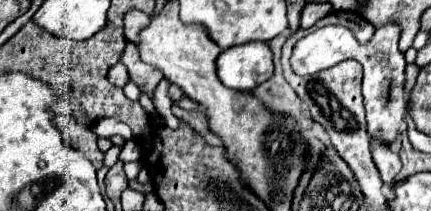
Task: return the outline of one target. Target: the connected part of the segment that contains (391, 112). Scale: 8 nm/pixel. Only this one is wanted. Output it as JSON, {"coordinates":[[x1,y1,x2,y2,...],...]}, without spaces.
{"coordinates":[[387,25,377,29,377,35,367,43,361,45,353,59,363,65,363,99,367,109,367,129,373,137,383,139,385,143,393,143,397,139,397,129,405,117,405,95,403,95,403,71,405,71,405,55,399,51,399,27]]}

